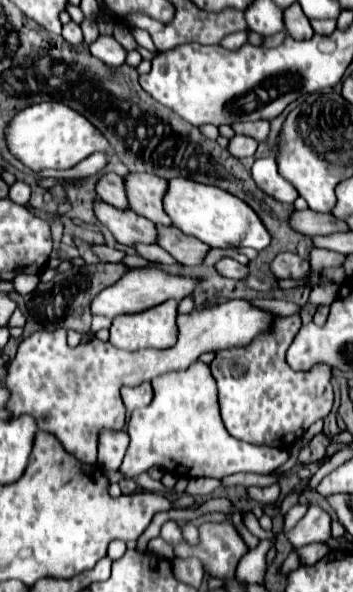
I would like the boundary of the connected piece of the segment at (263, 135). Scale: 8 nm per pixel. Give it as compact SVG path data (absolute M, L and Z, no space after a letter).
M259 120L259 122L247 122L247 124L237 124L233 130L235 134L243 134L249 136L257 142L267 142L269 138L269 120Z

